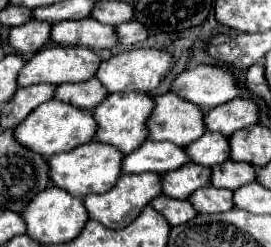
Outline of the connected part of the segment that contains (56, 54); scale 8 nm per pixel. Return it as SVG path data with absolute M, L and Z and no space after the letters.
M45 47L25 63L19 87L35 83L79 83L91 79L101 65L101 55L87 47Z

